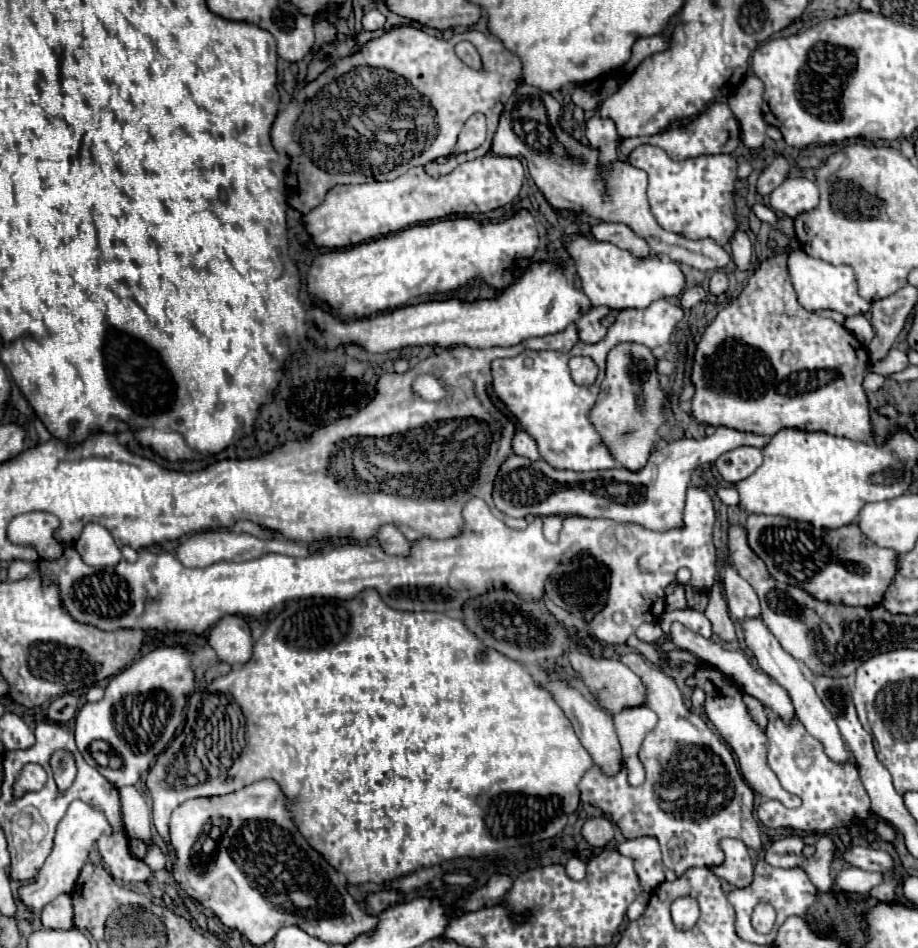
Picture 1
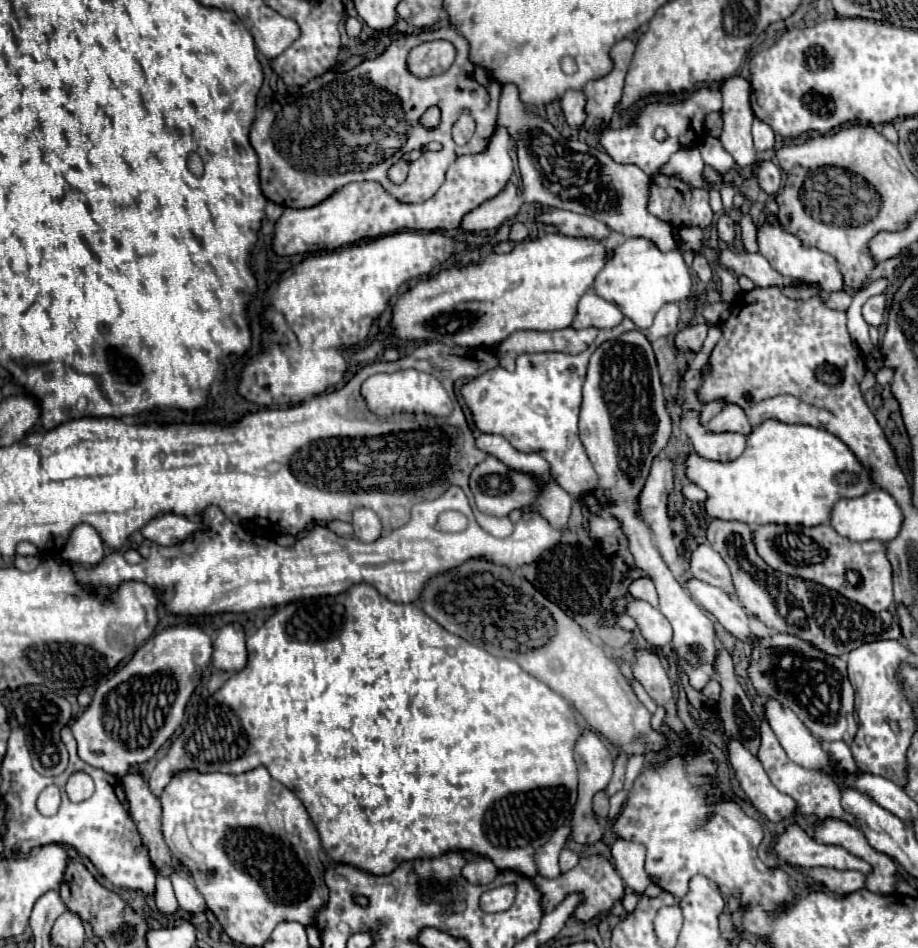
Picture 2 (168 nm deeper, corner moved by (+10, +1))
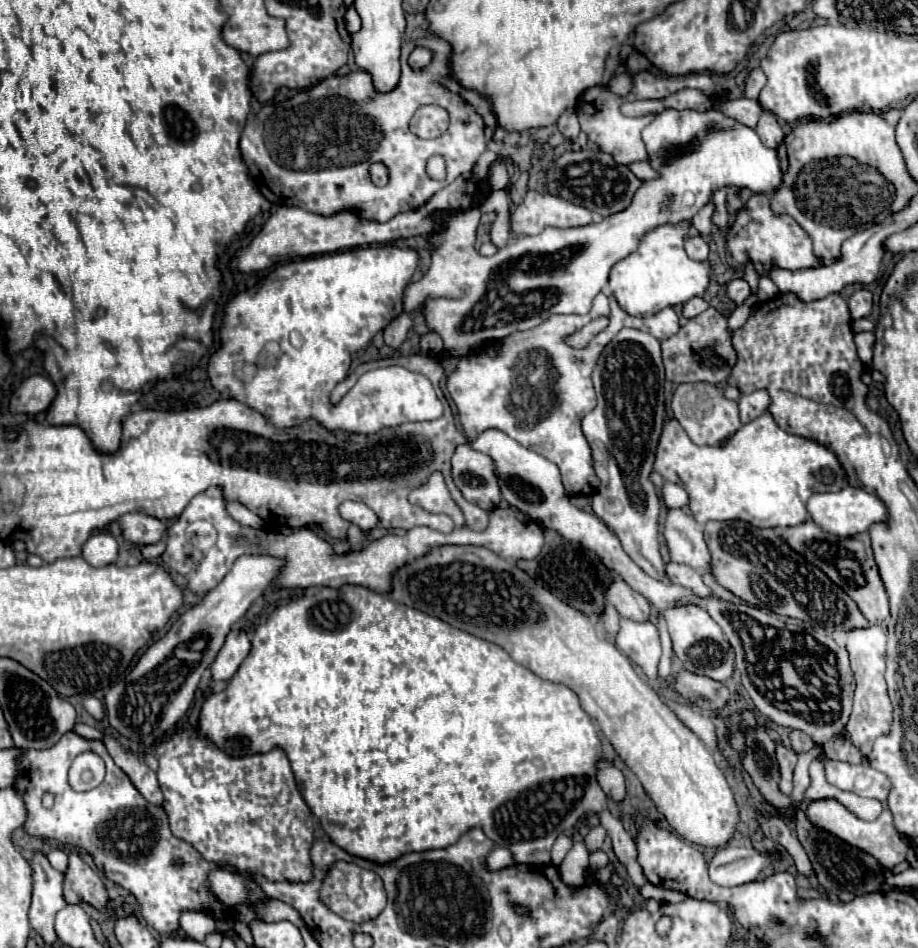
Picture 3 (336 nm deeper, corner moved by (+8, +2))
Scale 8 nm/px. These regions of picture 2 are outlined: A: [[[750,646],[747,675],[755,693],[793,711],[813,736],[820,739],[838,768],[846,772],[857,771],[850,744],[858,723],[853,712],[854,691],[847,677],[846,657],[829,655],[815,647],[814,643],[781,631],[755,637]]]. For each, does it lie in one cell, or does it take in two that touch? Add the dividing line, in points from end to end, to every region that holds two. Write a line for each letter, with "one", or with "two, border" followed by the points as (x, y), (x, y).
A: two, border (820, 740), (840, 739), (849, 744)

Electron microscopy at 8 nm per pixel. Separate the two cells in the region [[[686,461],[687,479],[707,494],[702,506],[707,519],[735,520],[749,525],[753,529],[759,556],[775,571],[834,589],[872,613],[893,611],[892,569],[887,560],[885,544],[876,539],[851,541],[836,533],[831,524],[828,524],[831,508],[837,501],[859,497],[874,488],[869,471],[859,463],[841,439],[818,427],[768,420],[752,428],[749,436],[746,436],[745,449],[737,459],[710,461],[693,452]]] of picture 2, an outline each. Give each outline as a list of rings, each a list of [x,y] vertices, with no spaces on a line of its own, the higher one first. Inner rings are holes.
[[[777,420],[764,421],[752,428],[749,436],[746,436],[745,449],[737,459],[710,461],[693,452],[686,461],[687,479],[707,494],[702,506],[707,519],[742,521],[752,529],[767,524],[803,525],[808,528],[828,524],[831,508],[837,501],[859,497],[874,488],[869,471],[841,439],[818,427]]]
[[[831,524],[809,528],[803,525],[761,525],[753,529],[753,539],[759,556],[775,571],[834,589],[872,613],[893,611],[892,569],[885,544],[881,541],[851,541],[836,533]]]

